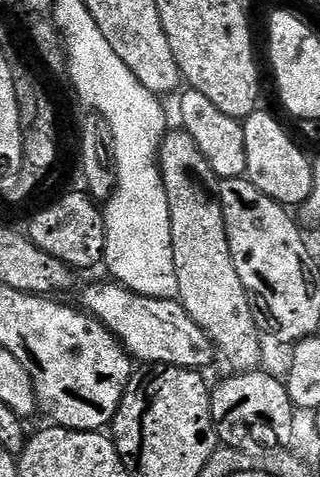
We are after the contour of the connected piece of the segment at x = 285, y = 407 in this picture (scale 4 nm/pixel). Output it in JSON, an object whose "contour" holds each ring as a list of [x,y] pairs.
{"contour":[[[260,369],[232,373],[226,377],[217,386],[215,384],[210,391],[213,424],[224,445],[234,443],[233,432],[239,431],[241,424],[247,419],[265,420],[281,430],[287,430],[290,427],[294,407],[289,391],[286,390],[284,381],[280,377],[275,378]]]}

